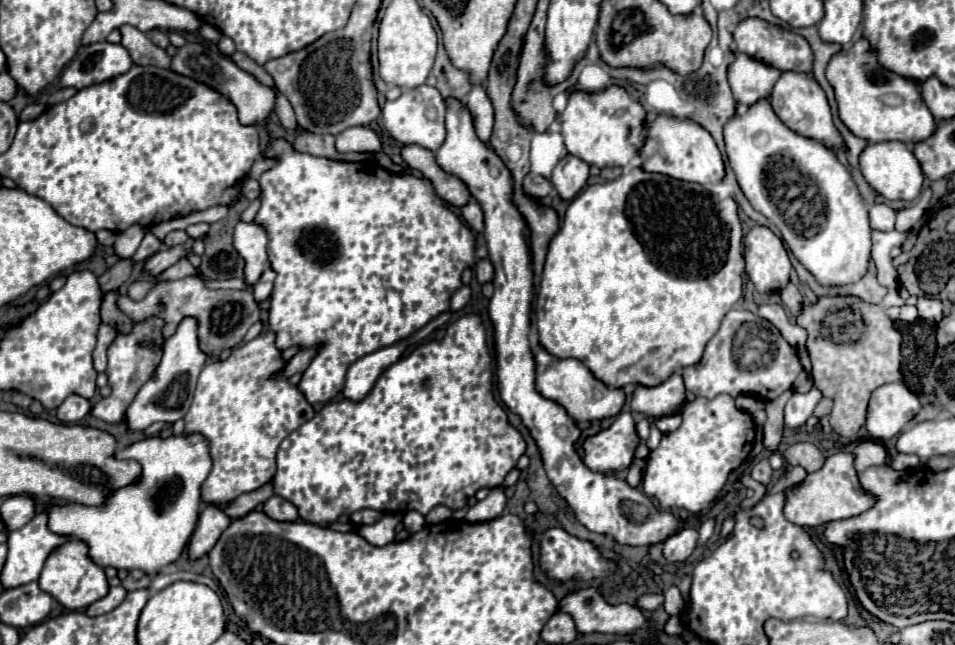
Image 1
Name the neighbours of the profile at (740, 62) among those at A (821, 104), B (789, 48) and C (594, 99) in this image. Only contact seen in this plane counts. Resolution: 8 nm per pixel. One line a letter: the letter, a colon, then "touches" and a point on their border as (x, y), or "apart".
A: touches (774, 83)
B: touches (759, 60)
C: apart

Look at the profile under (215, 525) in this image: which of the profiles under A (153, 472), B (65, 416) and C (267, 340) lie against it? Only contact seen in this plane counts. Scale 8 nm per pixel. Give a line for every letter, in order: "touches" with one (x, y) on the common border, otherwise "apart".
A: touches (193, 531)
B: apart
C: touches (215, 503)

